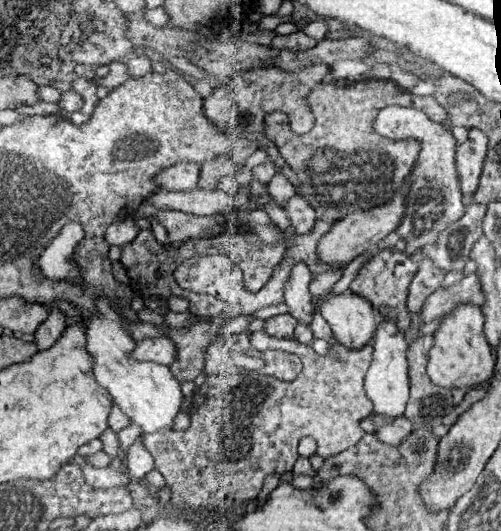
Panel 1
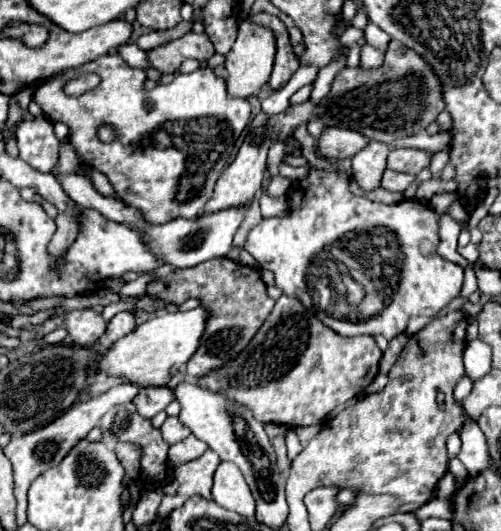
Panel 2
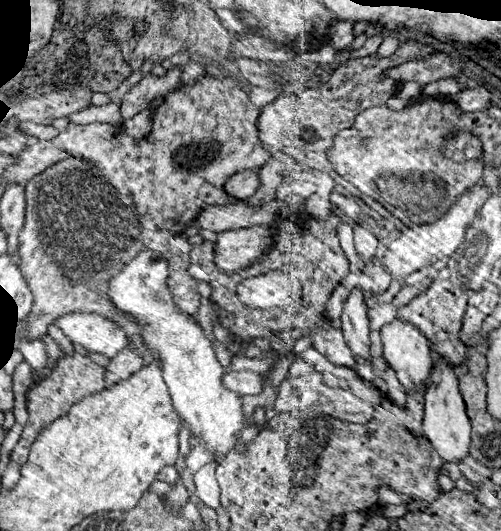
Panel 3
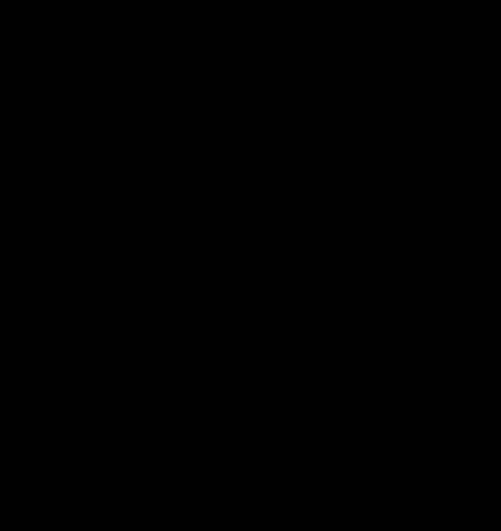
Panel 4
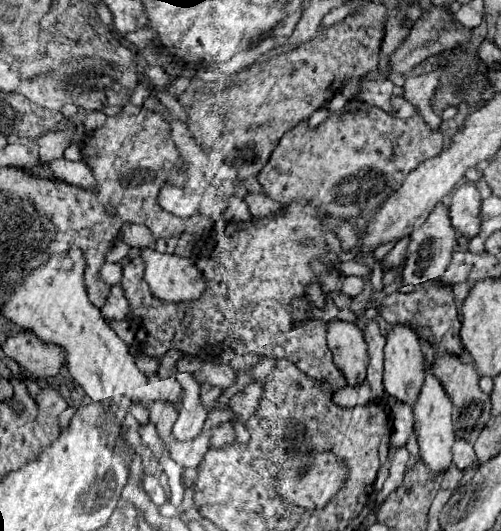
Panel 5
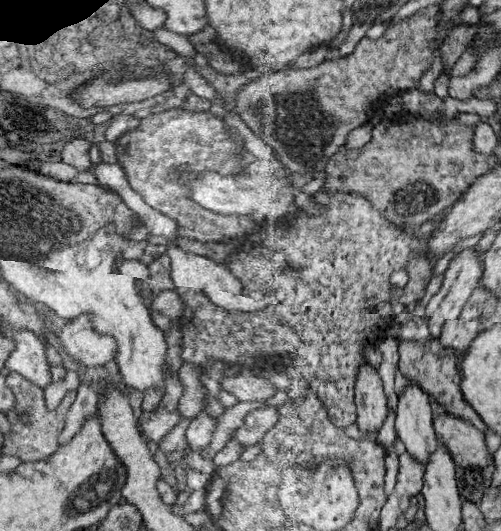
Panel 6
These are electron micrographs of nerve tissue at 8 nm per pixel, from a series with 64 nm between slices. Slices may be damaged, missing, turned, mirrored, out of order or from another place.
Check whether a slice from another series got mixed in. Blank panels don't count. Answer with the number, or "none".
2

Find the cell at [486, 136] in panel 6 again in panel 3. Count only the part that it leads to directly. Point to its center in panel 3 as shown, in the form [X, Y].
[478, 99]

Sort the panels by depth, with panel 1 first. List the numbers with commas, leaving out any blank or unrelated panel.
1, 3, 5, 6

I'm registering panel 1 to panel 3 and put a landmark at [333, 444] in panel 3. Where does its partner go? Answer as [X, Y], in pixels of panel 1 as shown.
[263, 409]

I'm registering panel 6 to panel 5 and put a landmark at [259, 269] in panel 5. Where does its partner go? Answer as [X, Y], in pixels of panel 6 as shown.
[309, 278]

